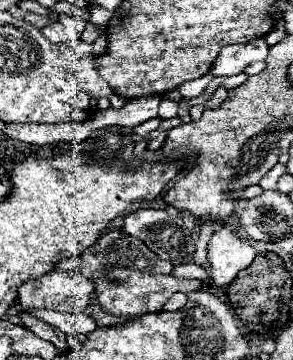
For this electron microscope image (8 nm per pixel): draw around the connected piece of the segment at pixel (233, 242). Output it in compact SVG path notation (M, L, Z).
M221 224L219 230L213 232L207 254L211 264L211 280L219 288L227 288L233 278L257 256L255 248L241 238L231 224Z

